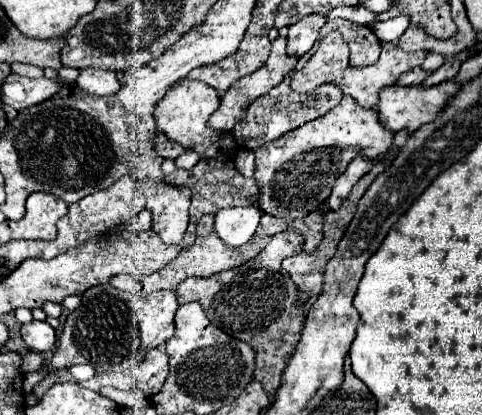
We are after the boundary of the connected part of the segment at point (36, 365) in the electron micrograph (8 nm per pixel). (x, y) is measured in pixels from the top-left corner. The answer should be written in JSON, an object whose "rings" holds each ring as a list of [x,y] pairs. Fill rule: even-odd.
{"rings":[[[26,352],[26,354],[22,356],[20,372],[22,372],[22,374],[36,372],[36,370],[40,370],[40,366],[42,366],[42,354],[38,354],[38,352]]]}

